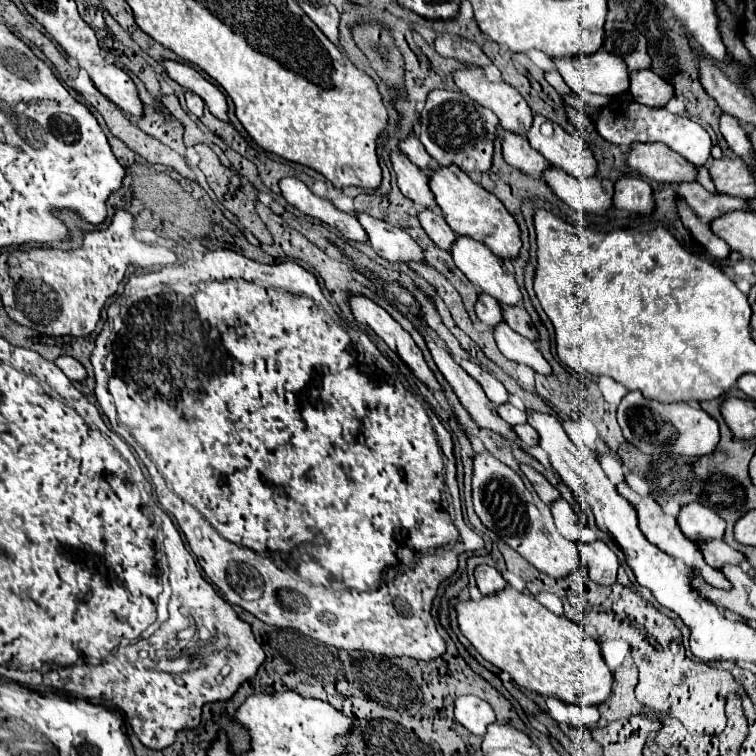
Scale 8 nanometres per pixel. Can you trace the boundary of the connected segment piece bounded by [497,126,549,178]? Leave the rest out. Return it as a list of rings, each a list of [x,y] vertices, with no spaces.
[[[497,126],[497,132],[503,138],[503,156],[507,164],[523,170],[529,176],[541,178],[541,172],[549,166],[549,162],[535,148],[531,148],[529,140],[525,136],[503,130],[501,126]]]

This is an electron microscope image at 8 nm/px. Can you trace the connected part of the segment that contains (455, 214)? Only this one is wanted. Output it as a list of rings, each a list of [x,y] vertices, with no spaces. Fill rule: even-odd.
[[[433,166],[433,170],[429,172],[429,186],[431,186],[431,192],[435,194],[439,208],[443,210],[447,224],[459,236],[471,236],[487,244],[493,250],[493,254],[497,254],[503,260],[515,258],[519,254],[521,238],[519,238],[519,226],[515,218],[505,210],[503,202],[495,194],[487,192],[481,184],[473,182],[467,172],[461,172],[461,168],[457,166],[447,166],[447,168]]]

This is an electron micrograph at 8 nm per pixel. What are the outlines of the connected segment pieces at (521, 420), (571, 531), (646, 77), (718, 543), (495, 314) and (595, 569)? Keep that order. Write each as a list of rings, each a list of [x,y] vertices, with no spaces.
[[[509,402],[503,404],[503,406],[499,406],[499,408],[497,408],[497,414],[499,414],[505,422],[509,422],[511,426],[517,426],[517,424],[525,424],[525,422],[527,422],[527,412],[515,408],[515,406],[509,404]]]
[[[563,498],[555,500],[551,504],[551,512],[553,512],[553,518],[555,518],[555,524],[557,524],[557,530],[571,542],[581,542],[579,538],[579,518],[577,514],[573,512],[571,504]]]
[[[653,70],[631,72],[629,94],[635,102],[645,106],[665,106],[673,98],[673,86],[659,78]]]
[[[693,540],[701,552],[705,552],[705,562],[713,568],[721,568],[723,564],[741,564],[745,558],[723,540]]]
[[[485,292],[479,294],[479,298],[475,302],[475,312],[491,328],[503,320],[503,314],[501,314],[501,308],[499,308],[497,300],[493,300],[493,296],[489,296]]]
[[[597,540],[593,544],[581,542],[579,552],[581,552],[583,562],[589,566],[589,578],[595,584],[609,586],[615,582],[619,560],[617,560],[615,552],[605,542],[601,542],[601,540]]]

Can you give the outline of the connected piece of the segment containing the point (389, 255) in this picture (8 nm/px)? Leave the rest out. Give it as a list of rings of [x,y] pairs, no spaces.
[[[355,212],[355,218],[365,228],[373,250],[389,262],[421,262],[423,254],[415,240],[399,226],[391,226],[385,220],[373,218],[365,212]]]

